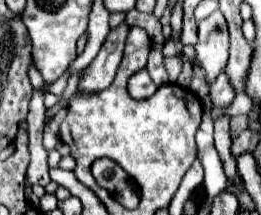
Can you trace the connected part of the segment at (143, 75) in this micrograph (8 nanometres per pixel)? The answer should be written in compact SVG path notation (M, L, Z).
M141 70L139 74L133 74L131 80L129 80L129 86L127 86L127 88L129 88L131 98L135 98L135 100L149 98L149 96L157 90L157 86L151 82L147 70Z

